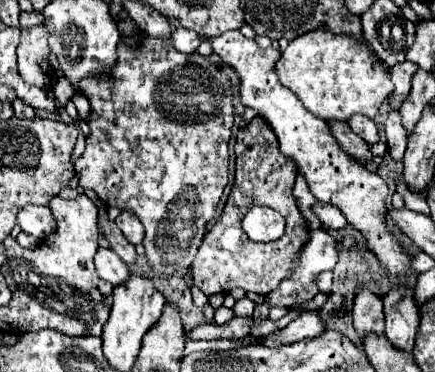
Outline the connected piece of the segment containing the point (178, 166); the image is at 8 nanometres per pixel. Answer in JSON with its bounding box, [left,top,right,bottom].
[76,32,234,278]

